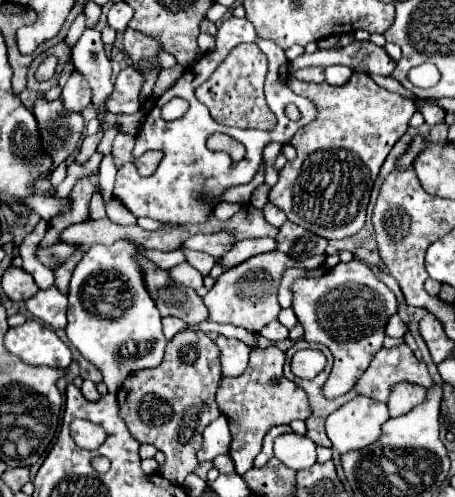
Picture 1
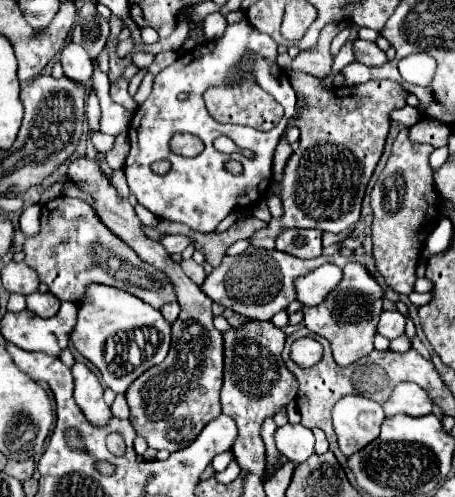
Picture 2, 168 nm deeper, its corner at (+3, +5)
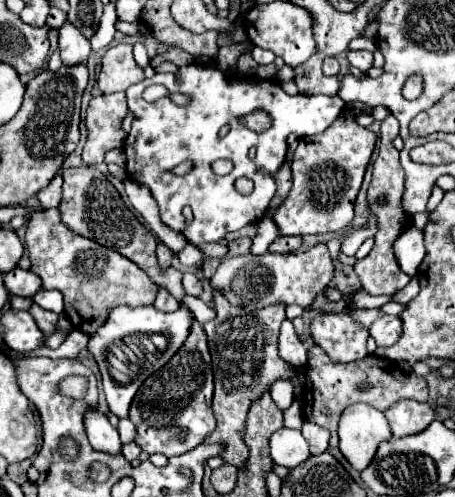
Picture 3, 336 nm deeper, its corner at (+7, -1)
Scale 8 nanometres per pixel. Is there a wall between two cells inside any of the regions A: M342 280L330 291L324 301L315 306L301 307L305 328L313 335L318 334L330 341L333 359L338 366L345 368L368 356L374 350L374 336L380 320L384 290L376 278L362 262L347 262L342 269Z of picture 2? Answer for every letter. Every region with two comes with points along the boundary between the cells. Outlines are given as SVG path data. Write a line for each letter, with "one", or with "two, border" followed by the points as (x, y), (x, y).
A: one

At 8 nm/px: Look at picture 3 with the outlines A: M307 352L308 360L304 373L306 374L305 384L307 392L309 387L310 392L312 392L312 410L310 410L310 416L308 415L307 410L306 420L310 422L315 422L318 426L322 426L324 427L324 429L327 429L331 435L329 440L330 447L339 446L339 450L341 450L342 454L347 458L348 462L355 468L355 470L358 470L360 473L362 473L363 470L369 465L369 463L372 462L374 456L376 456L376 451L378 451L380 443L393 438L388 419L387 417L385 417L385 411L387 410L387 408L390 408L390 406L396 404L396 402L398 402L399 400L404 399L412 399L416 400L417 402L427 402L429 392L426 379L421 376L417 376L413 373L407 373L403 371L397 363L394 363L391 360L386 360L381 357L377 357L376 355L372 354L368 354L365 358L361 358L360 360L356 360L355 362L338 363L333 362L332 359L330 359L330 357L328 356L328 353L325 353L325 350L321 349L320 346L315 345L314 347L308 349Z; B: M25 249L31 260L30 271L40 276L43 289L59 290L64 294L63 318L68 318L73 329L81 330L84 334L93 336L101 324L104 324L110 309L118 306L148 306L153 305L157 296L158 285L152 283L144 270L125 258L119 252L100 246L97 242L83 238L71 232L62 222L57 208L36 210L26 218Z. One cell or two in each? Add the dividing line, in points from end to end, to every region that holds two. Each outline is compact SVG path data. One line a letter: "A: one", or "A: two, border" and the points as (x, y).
A: two, border (384, 411), (368, 403), (357, 402), (348, 405), (338, 420), (339, 445)
B: one

